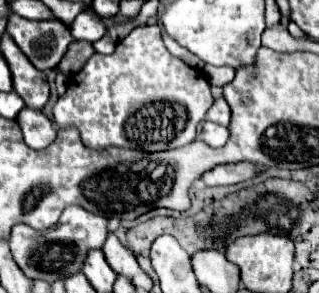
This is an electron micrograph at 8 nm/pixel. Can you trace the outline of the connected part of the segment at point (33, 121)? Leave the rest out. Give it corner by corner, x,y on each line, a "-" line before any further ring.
23,108
23,112
17,116
17,122
19,122
21,130
23,130
25,144
29,148
35,148
35,150
47,148
55,138
55,128
53,128
51,120
43,112

